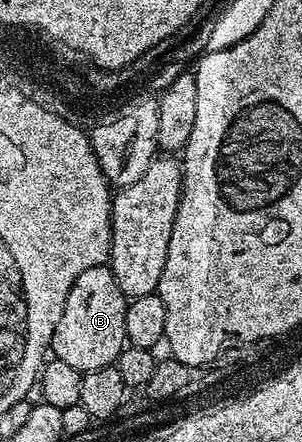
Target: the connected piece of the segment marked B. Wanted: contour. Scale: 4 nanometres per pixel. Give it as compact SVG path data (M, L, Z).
M96 265L83 271L83 275L75 279L71 291L67 291L67 299L63 303L63 315L59 315L59 323L55 323L53 338L49 340L52 356L58 361L68 363L70 367L75 367L81 374L114 364L121 350L127 345L125 339L126 304L127 298L113 278L112 269L105 265Z

